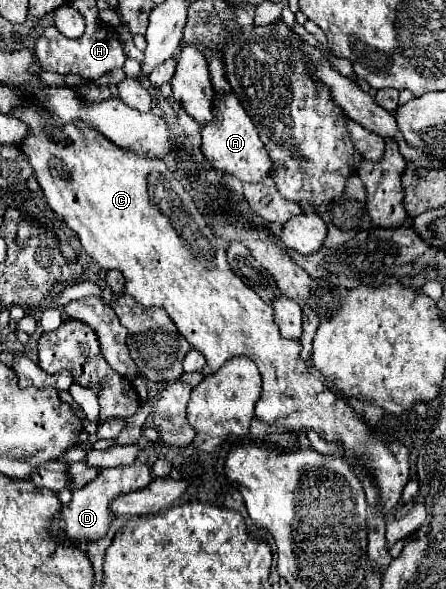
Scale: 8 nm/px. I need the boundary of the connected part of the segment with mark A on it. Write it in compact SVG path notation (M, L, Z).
M215 92L213 120L205 124L201 136L203 136L201 150L215 170L223 170L229 176L239 178L241 182L261 182L269 174L271 170L269 154L257 136L253 120L241 106L241 98L235 92Z

